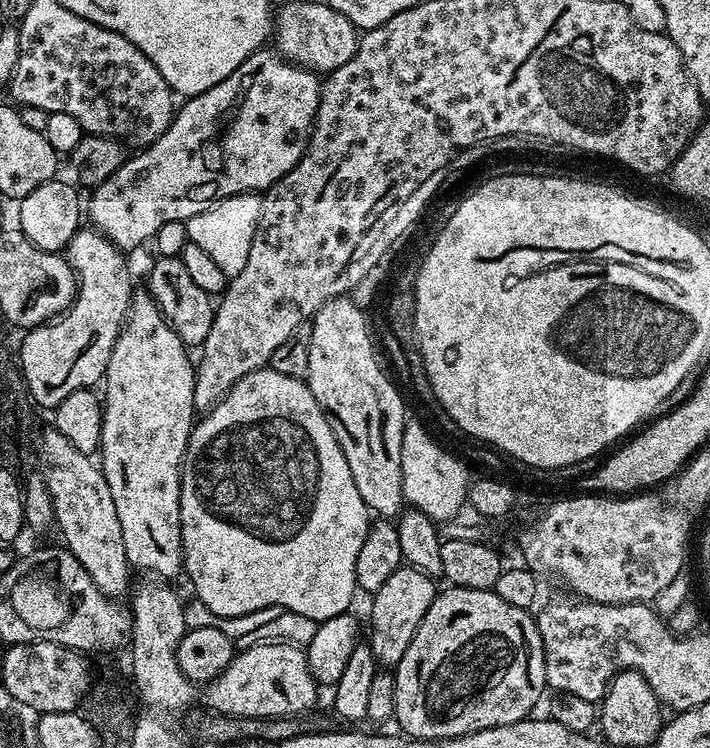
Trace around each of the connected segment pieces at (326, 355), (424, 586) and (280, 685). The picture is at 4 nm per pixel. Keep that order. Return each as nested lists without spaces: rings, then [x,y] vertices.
[[[348,296],[332,297],[316,311],[310,321],[310,366],[306,383],[319,408],[326,414],[339,448],[346,455],[346,462],[358,494],[366,502],[371,513],[381,519],[392,520],[400,514],[404,504],[401,448],[408,414],[399,390],[382,370],[366,317],[367,313],[354,306]]]
[[[402,566],[386,578],[382,590],[372,597],[372,637],[367,637],[366,643],[372,647],[372,653],[377,665],[395,666],[402,654],[406,654],[406,646],[414,638],[426,610],[434,602],[438,591],[437,581],[433,577],[422,574],[422,570]]]
[[[256,644],[245,652],[237,651],[230,666],[222,670],[206,685],[208,704],[213,713],[221,716],[235,716],[245,720],[264,720],[268,716],[303,717],[316,704],[318,685],[308,665],[308,657],[303,647],[295,648],[292,644]]]

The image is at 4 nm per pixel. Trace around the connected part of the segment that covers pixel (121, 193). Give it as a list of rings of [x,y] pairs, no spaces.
[[[275,51],[253,52],[251,56],[246,58],[246,62],[242,62],[242,66],[238,66],[238,70],[234,70],[234,74],[230,74],[222,82],[218,82],[218,86],[210,86],[210,90],[206,90],[202,94],[187,97],[183,101],[184,105],[181,108],[179,105],[178,111],[173,115],[172,125],[157,140],[144,146],[148,148],[142,149],[137,156],[129,155],[124,164],[118,166],[118,170],[114,170],[114,174],[110,174],[110,178],[106,178],[106,182],[91,189],[89,196],[92,197],[89,200],[87,197],[86,200],[86,216],[87,219],[88,216],[92,219],[89,220],[91,227],[95,228],[97,232],[101,232],[114,247],[129,250],[128,248],[136,248],[139,244],[146,243],[147,240],[149,243],[155,237],[158,226],[166,226],[166,222],[178,222],[179,220],[186,222],[194,214],[202,214],[202,210],[211,208],[226,196],[239,196],[242,192],[263,193],[271,184],[276,184],[290,170],[294,170],[294,166],[304,156],[304,151],[308,148],[308,137],[311,136],[316,122],[321,87],[322,80],[317,73],[288,63],[283,56]]]

